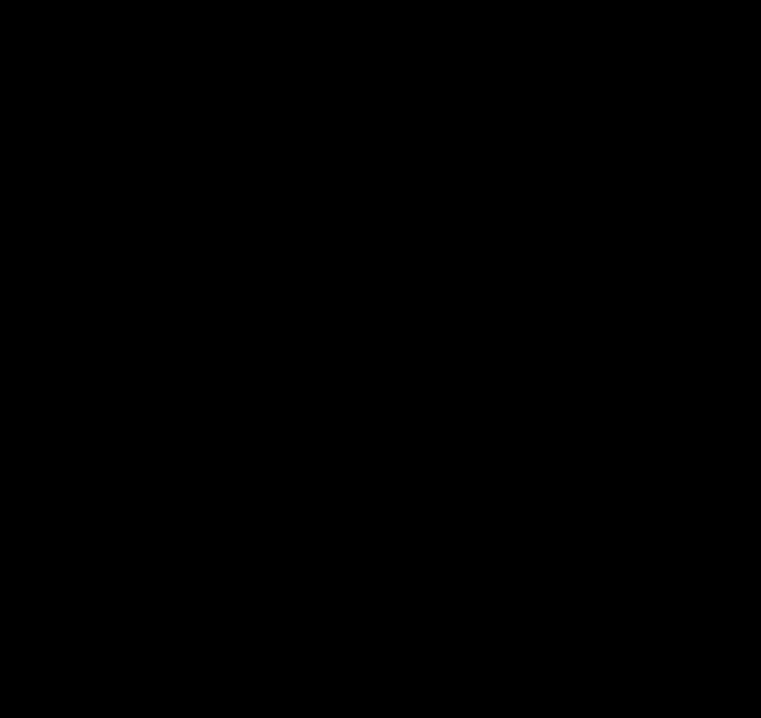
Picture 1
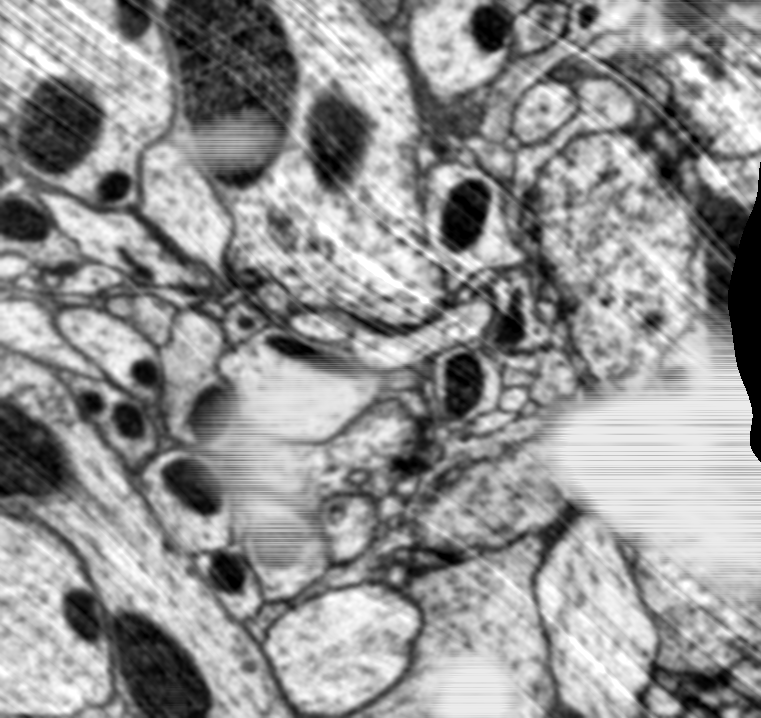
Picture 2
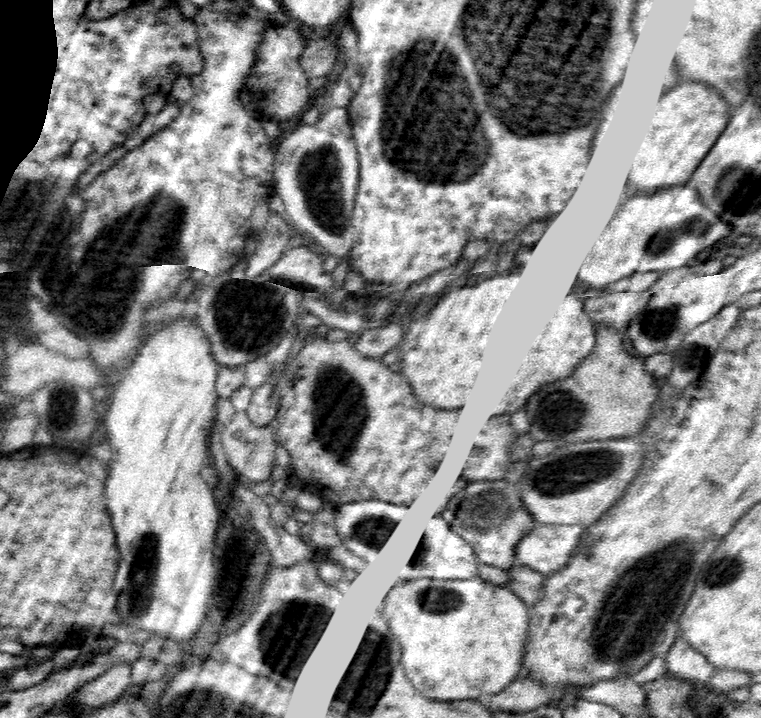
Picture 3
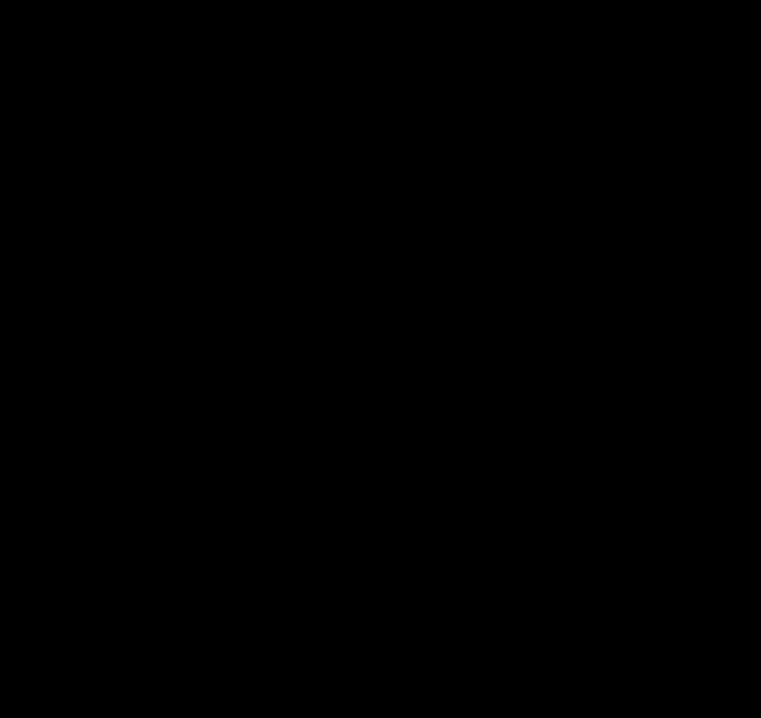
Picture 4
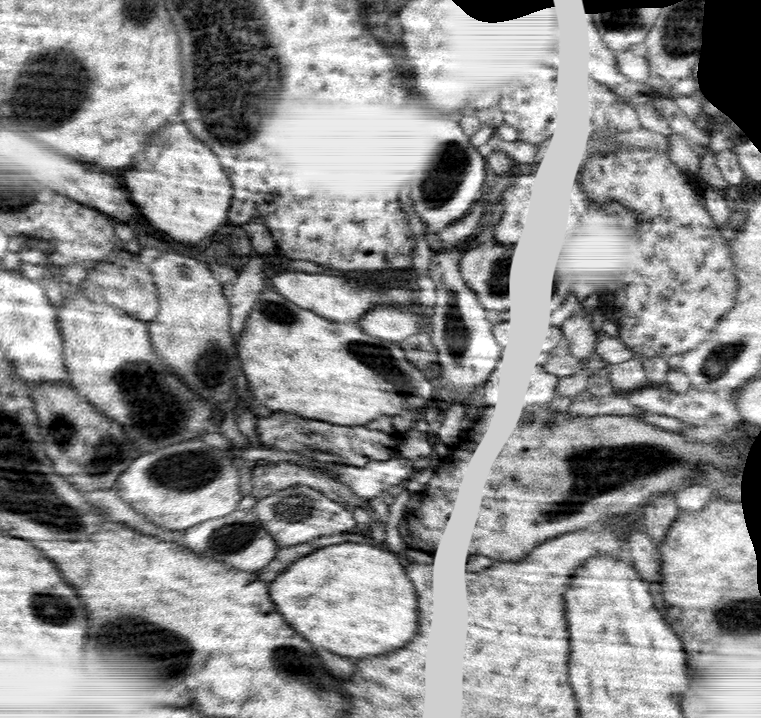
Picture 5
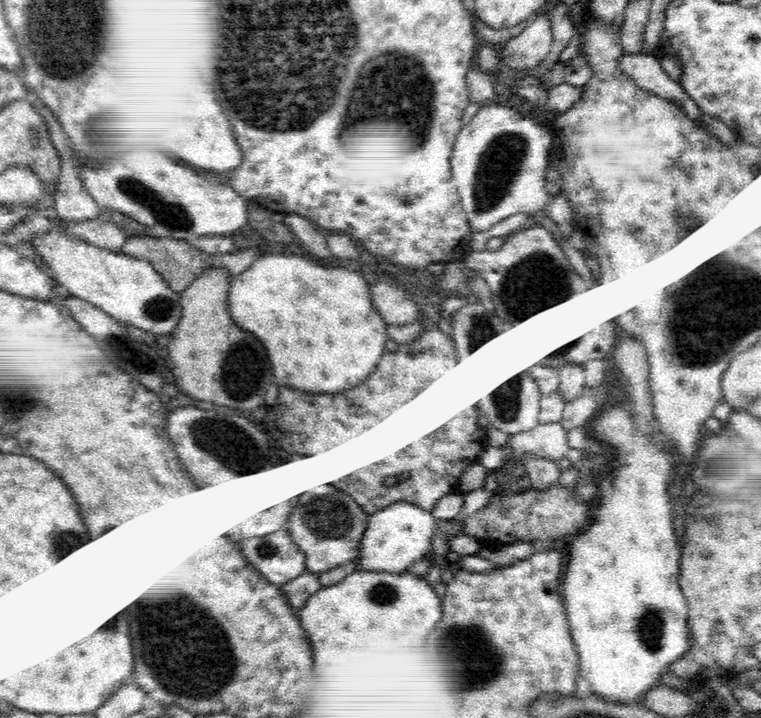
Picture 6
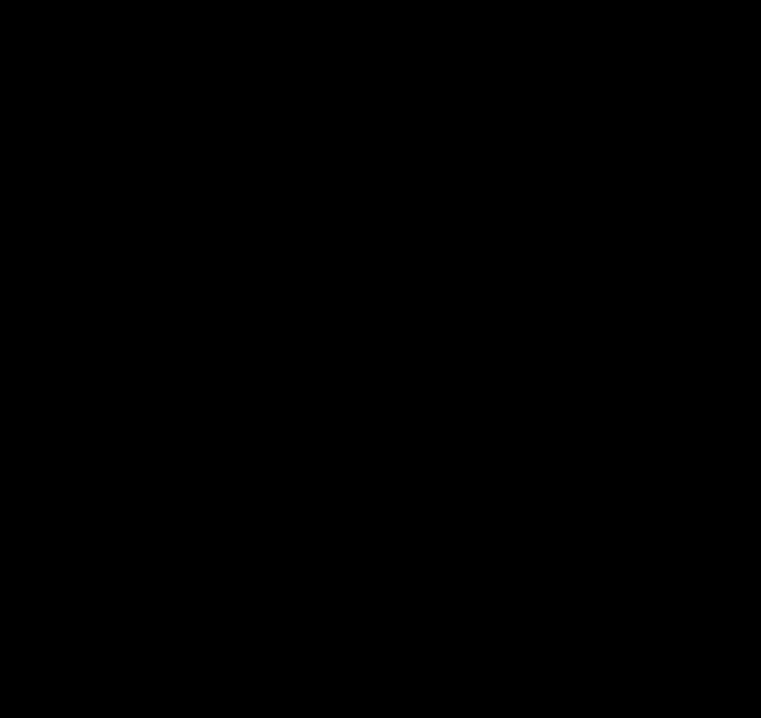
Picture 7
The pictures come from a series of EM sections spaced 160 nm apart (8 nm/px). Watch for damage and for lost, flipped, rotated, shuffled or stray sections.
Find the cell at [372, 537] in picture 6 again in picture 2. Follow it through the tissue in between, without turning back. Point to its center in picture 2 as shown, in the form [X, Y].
[348, 520]

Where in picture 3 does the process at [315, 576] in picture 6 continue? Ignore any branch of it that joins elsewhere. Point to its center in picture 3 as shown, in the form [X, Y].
[525, 583]

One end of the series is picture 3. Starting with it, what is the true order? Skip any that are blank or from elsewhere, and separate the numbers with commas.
3, 6, 2, 5

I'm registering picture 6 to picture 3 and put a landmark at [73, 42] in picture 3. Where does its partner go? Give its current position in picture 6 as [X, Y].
[738, 10]

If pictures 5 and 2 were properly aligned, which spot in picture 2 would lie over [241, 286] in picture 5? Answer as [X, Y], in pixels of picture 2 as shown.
[254, 323]

